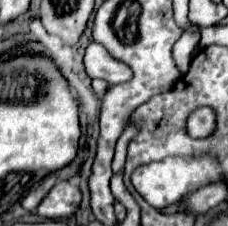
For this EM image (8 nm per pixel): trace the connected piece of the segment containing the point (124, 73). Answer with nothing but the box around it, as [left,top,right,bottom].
[84,43,132,85]

